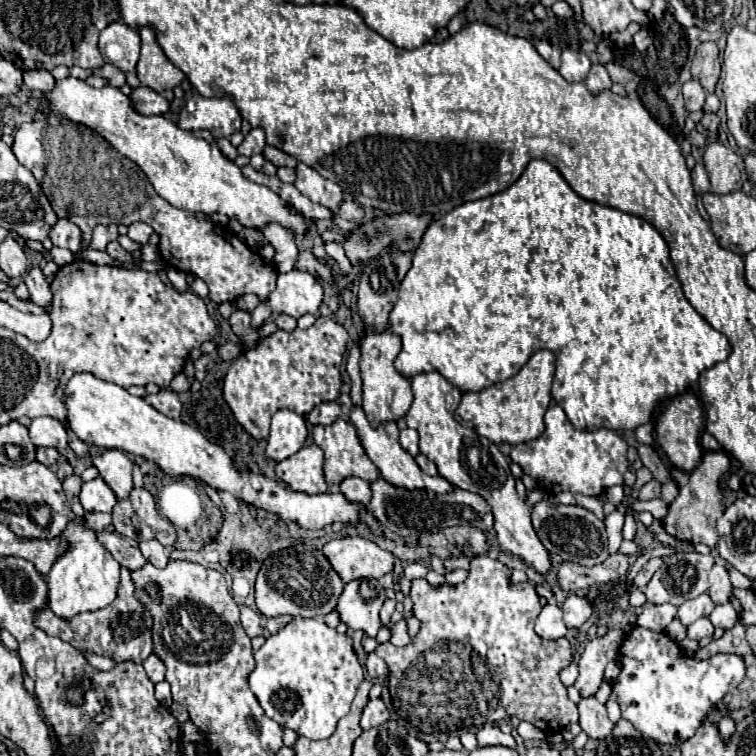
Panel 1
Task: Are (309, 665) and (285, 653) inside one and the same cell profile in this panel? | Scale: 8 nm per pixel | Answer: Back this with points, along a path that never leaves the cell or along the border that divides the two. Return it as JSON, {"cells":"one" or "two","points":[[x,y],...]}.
{"cells":"one","points":[[298,667]]}

